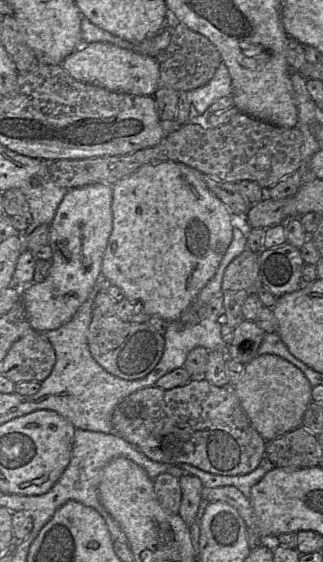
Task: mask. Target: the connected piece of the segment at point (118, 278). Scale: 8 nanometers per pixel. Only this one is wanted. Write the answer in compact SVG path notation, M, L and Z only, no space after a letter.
M164 161L155 164L145 164L131 175L120 179L112 186L112 231L102 259L101 278L105 279L108 284L117 286L122 291L124 298L131 303L141 305L141 309L148 316L158 316L167 322L179 318L185 308L195 299L202 288L214 276L232 241L232 213L221 200L209 191L200 178L199 173L198 170L190 168L182 163Z

